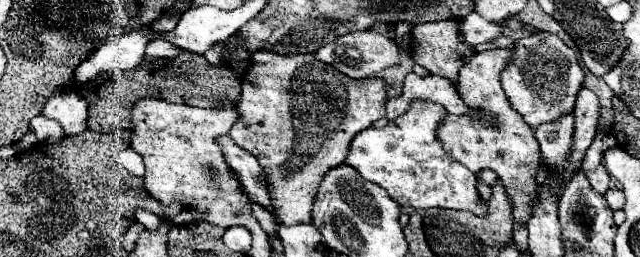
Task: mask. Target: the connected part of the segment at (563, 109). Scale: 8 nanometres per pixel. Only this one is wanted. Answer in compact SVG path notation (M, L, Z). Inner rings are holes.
M538 31L518 39L514 43L512 59L500 75L500 83L510 105L530 127L556 121L558 117L570 113L574 109L582 81L584 71L578 65L576 53L558 35L546 31Z

